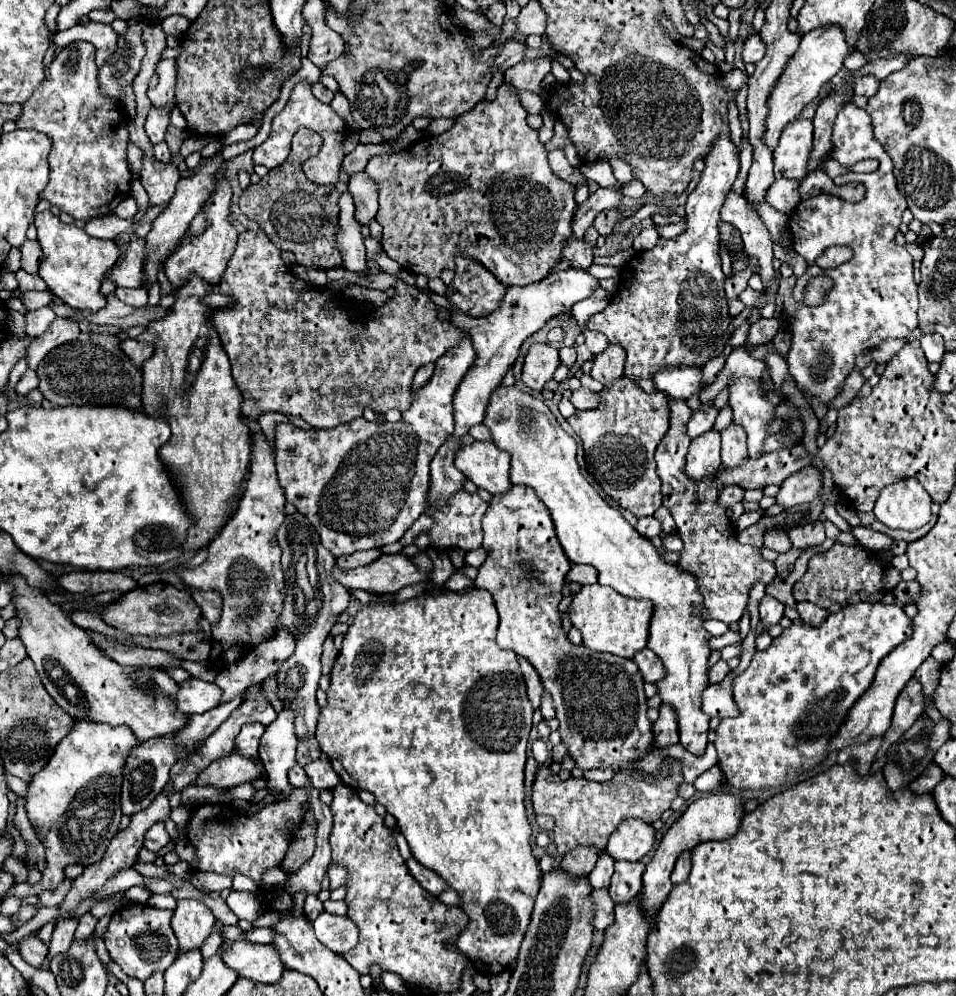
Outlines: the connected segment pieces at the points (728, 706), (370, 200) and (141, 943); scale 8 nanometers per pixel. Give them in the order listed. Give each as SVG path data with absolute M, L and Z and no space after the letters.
M728 674L722 682L710 684L704 690L702 708L706 710L706 714L716 716L716 718L730 718L730 716L740 714L740 710L734 702L734 696L732 696L732 680L734 680L734 676Z
M364 172L352 174L348 180L348 192L356 202L354 218L360 224L368 224L378 212L378 186Z
M128 904L116 914L112 914L108 932L104 934L104 944L110 958L122 968L126 976L146 980L154 972L166 972L178 956L178 942L174 942L174 932L170 928L170 910L158 910L148 904Z

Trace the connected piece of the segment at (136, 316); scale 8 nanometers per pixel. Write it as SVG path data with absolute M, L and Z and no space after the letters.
M114 294L108 296L108 304L98 310L98 312L88 312L88 310L74 310L70 320L74 322L90 322L90 324L114 324L120 328L130 328L130 326L146 326L152 320L158 320L166 314L162 308L134 308L126 306L124 302L118 302Z

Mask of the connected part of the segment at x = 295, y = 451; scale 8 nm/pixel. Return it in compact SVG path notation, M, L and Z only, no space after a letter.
M470 338L448 352L454 356L438 358L434 376L412 394L410 410L396 424L354 418L330 430L300 430L290 422L276 426L276 470L284 496L312 522L324 548L336 558L398 542L426 510L428 466L454 430L454 390L474 362Z

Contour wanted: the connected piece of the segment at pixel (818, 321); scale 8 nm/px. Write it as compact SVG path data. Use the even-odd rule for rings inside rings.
M848 104L840 110L832 132L832 158L840 164L856 164L860 160L878 160L880 166L870 174L848 172L834 178L834 184L860 182L866 188L866 196L860 202L846 202L832 194L820 194L816 198L802 200L790 216L792 248L806 260L814 262L828 246L840 244L854 250L852 260L838 268L824 270L810 264L806 274L798 278L794 286L794 300L798 302L796 314L792 314L792 348L786 356L790 376L800 388L806 388L822 404L828 404L840 394L846 376L854 368L854 358L866 348L874 348L888 338L906 338L918 326L918 286L912 278L912 256L904 246L896 246L894 236L906 210L906 198L896 188L892 174L892 162L886 150L872 136L872 122L866 110ZM830 276L832 290L824 296L824 304L806 306L804 290L810 278Z

